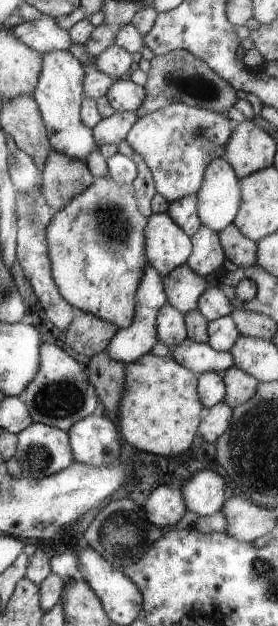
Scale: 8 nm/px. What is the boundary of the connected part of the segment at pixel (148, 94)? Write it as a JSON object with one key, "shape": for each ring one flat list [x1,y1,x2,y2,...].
{"shape":[[174,49,165,55,155,55,150,60,147,81,143,87,145,99,135,112,138,118,174,102,186,103,188,106,203,108,218,114,228,114,238,100,237,90,227,80,214,72,206,62,184,49]]}

